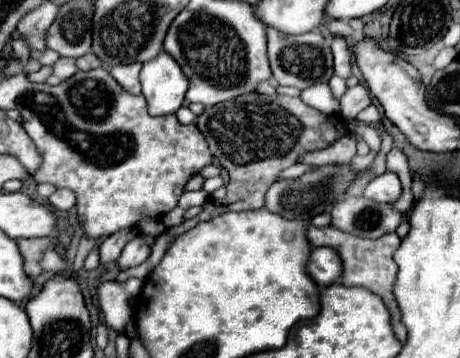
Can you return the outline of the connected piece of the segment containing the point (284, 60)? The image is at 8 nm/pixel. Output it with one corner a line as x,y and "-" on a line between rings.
268,30
268,58
274,78
280,86
308,88
314,84
324,84
332,78
332,52
320,32
306,32
302,36
288,36
278,30

